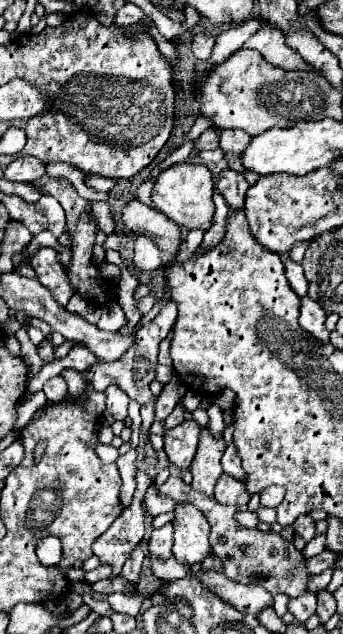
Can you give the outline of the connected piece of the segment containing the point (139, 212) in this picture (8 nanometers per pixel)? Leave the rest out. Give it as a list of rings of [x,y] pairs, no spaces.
[[[132,201],[122,209],[122,219],[128,231],[140,233],[150,237],[162,251],[162,263],[170,265],[174,263],[174,257],[184,241],[182,231],[178,225],[172,223],[166,215],[162,215],[156,209],[146,207],[140,201]]]

